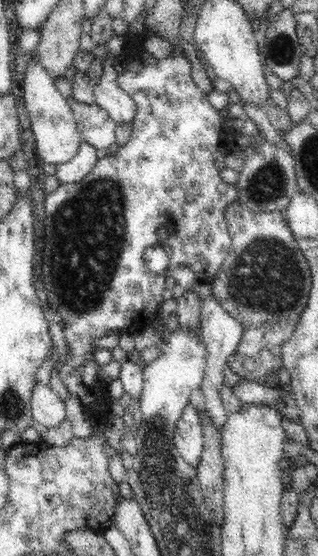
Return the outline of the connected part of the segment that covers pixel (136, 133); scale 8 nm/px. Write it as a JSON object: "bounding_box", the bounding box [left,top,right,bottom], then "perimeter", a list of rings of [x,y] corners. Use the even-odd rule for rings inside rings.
{"bounding_box":[41,31,238,422],"perimeter":[[[145,31],[140,34],[128,32],[126,35],[129,37],[128,45],[119,56],[115,58],[115,61],[120,61],[120,59],[124,58],[130,59],[126,64],[124,72],[118,76],[117,83],[118,86],[124,90],[124,92],[128,93],[128,95],[134,99],[134,102],[136,102],[137,110],[132,120],[133,129],[131,131],[131,137],[124,146],[120,147],[111,156],[99,158],[94,168],[84,176],[80,182],[59,184],[55,191],[47,195],[46,202],[44,202],[46,214],[44,214],[44,250],[42,250],[42,262],[44,262],[44,264],[42,264],[41,280],[48,294],[49,306],[62,317],[63,325],[61,327],[63,328],[66,345],[70,347],[70,354],[66,356],[66,360],[62,363],[62,366],[58,367],[58,378],[62,380],[67,390],[78,398],[84,414],[90,418],[91,422],[98,421],[101,417],[105,417],[107,408],[110,408],[111,404],[108,395],[106,395],[107,383],[100,378],[100,365],[98,365],[94,359],[94,341],[107,336],[111,330],[120,331],[122,328],[124,330],[135,331],[150,324],[157,316],[158,308],[160,308],[160,305],[164,302],[161,294],[165,290],[166,279],[180,266],[190,267],[194,275],[202,281],[209,282],[214,280],[214,274],[220,270],[220,266],[222,266],[222,262],[224,262],[224,258],[226,258],[226,254],[228,254],[231,246],[231,235],[228,231],[228,225],[226,225],[226,219],[224,219],[224,210],[226,210],[226,206],[229,206],[238,199],[238,189],[236,189],[235,184],[226,184],[220,177],[220,172],[222,172],[222,169],[225,167],[224,160],[226,160],[226,156],[229,154],[230,149],[228,142],[226,142],[226,137],[230,131],[230,125],[225,118],[222,117],[222,113],[208,103],[208,93],[203,92],[192,80],[191,62],[186,59],[184,51],[178,46],[172,46],[172,52],[170,52],[168,56],[164,56],[164,58],[154,58],[142,48],[142,40],[144,40]],[[165,225],[168,225],[171,231],[169,238],[163,241],[164,244],[162,244],[162,246],[168,250],[172,258],[170,258],[168,272],[155,275],[148,269],[144,261],[144,252],[146,252],[148,248],[157,246],[157,244],[160,243],[160,241],[156,239],[156,230]]]}

